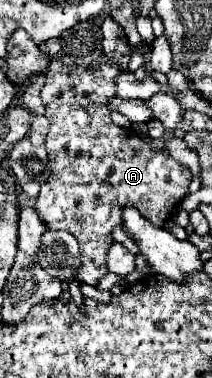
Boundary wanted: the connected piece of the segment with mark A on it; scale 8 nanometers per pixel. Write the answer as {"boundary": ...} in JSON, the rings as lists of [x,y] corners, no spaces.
{"boundary":[[[51,59],[47,67],[47,83],[41,89],[41,99],[45,105],[45,117],[51,123],[45,147],[49,153],[51,177],[49,183],[41,187],[37,197],[37,213],[49,229],[65,229],[73,233],[73,237],[81,245],[81,265],[77,267],[75,279],[87,285],[97,285],[99,279],[107,273],[107,253],[113,245],[113,227],[123,227],[121,211],[125,207],[135,207],[149,219],[155,227],[163,227],[171,221],[179,209],[181,199],[189,193],[189,183],[193,179],[189,167],[171,159],[167,153],[167,143],[175,137],[173,131],[165,131],[161,139],[145,141],[133,129],[117,127],[109,117],[109,101],[117,95],[115,81],[119,77],[119,69],[111,63],[103,63],[97,69],[91,67],[67,67],[63,61]]]}

